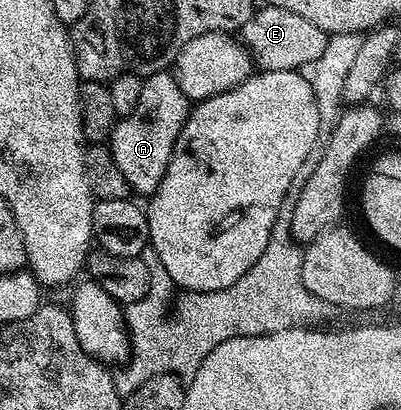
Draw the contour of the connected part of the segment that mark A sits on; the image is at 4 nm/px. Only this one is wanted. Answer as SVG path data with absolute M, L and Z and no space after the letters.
M171 72L152 73L143 78L142 99L130 115L120 117L112 129L110 148L118 171L133 194L151 195L162 183L178 135L190 112L188 96L181 91Z

